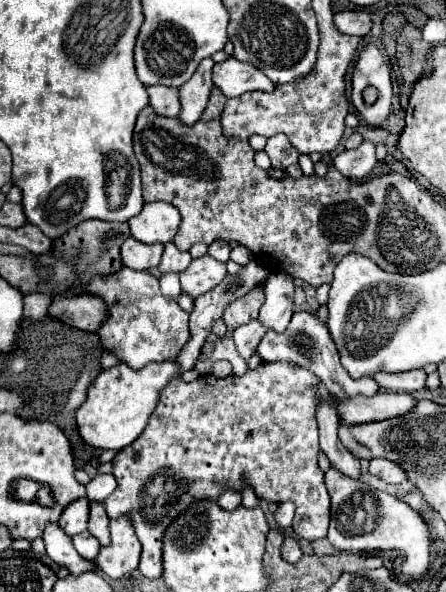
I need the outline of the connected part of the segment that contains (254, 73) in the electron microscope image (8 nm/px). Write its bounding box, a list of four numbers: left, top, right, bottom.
[212,58,274,98]

